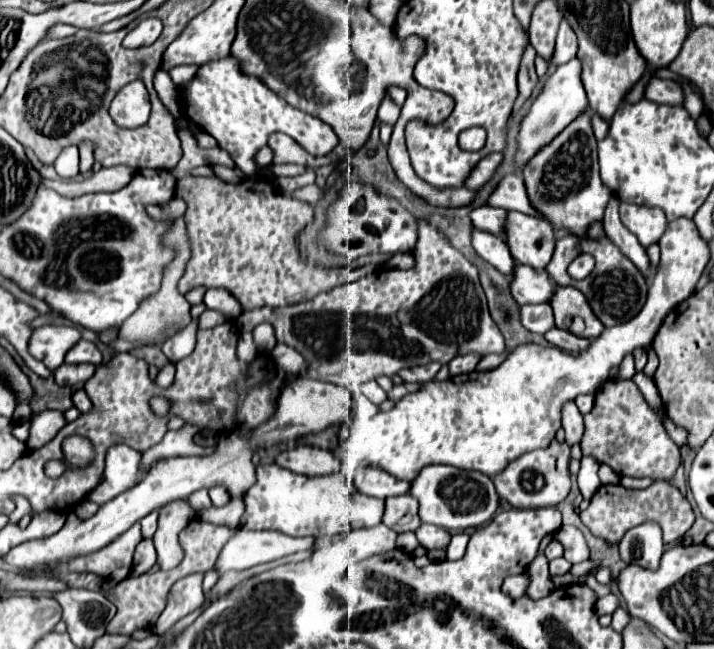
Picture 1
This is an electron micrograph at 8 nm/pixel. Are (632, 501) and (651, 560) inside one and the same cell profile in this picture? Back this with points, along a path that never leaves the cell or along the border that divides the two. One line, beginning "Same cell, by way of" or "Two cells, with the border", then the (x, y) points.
Two cells, with the border (616, 545), (626, 534), (626, 531), (646, 521), (658, 523), (663, 531), (663, 542), (665, 544)

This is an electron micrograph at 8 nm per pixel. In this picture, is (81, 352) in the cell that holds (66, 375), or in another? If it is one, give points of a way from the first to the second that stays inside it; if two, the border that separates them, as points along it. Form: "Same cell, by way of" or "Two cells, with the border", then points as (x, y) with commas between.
Two cells, with the border (65, 362), (69, 364), (88, 362), (92, 363), (92, 365), (97, 366)

